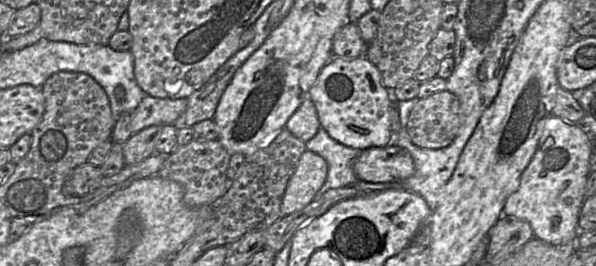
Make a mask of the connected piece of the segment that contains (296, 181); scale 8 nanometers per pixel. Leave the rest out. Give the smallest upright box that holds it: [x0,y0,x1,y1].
[281,150,328,217]

